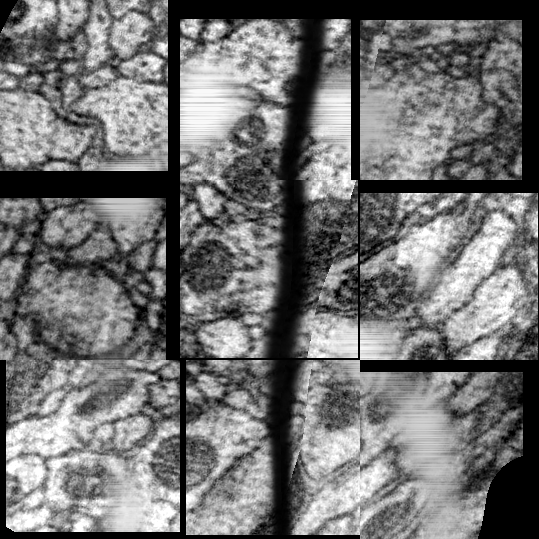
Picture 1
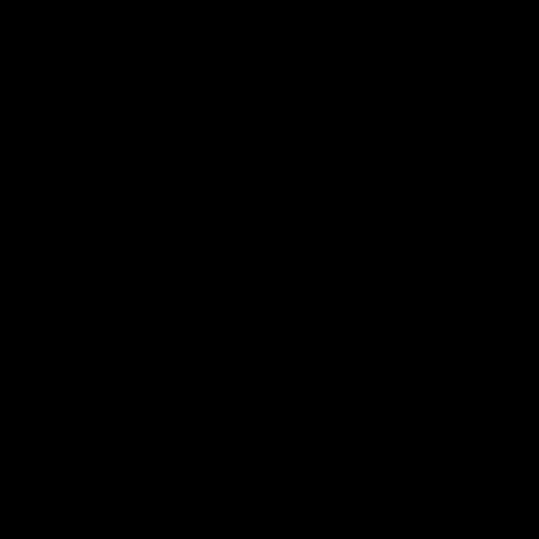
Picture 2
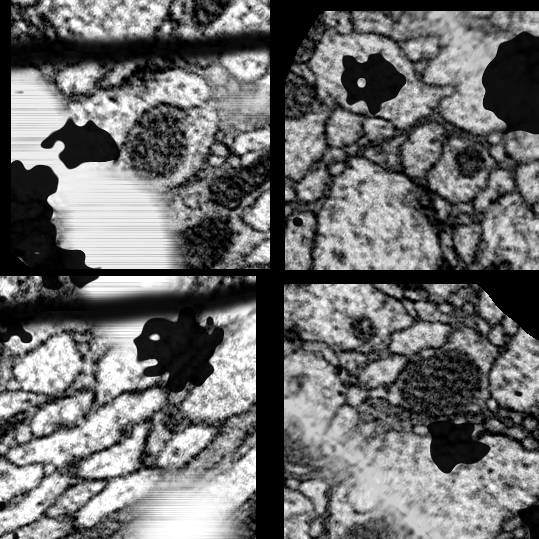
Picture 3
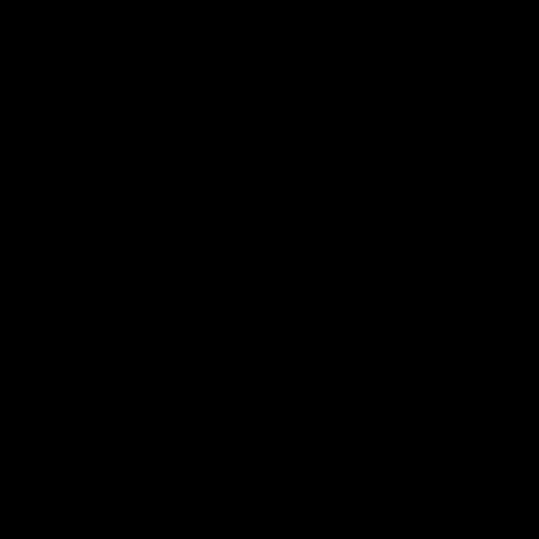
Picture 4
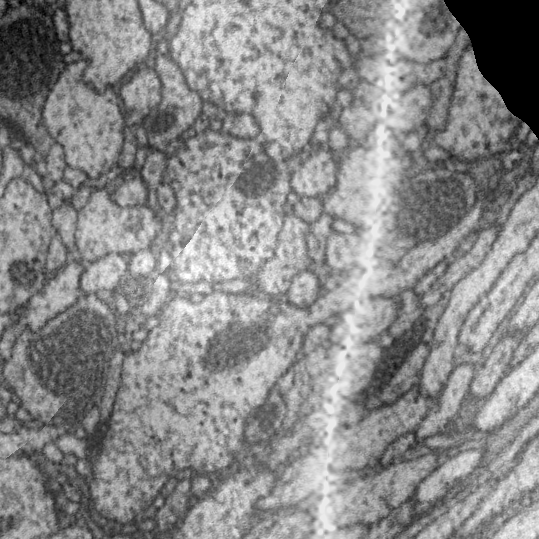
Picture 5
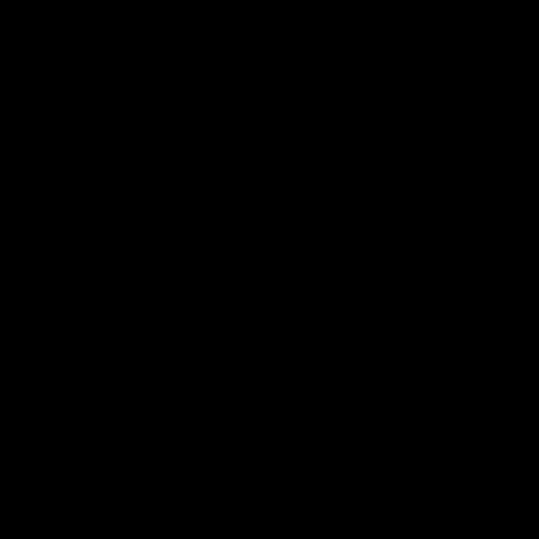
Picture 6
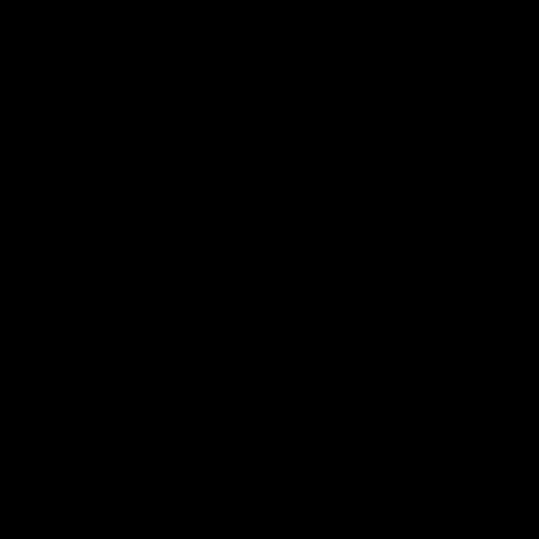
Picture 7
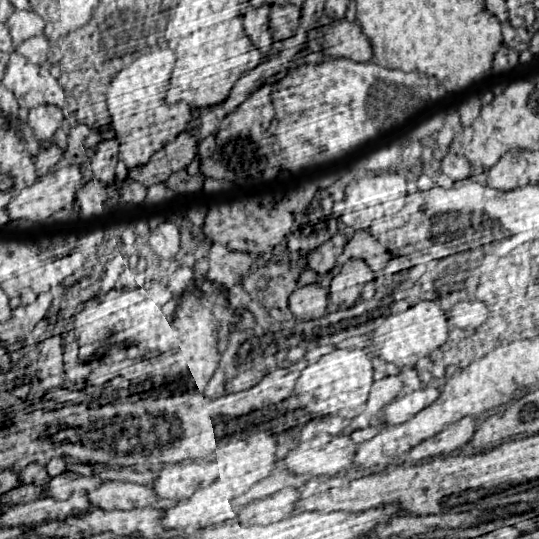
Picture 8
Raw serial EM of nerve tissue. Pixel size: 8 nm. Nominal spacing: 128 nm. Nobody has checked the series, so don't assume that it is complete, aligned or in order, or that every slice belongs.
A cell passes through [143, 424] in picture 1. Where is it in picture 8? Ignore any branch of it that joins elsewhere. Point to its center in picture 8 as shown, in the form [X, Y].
[516, 168]

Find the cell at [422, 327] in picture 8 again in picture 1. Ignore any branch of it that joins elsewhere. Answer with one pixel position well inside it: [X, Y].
[372, 289]

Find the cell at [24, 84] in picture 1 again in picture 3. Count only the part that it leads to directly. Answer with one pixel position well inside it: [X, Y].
[365, 21]

